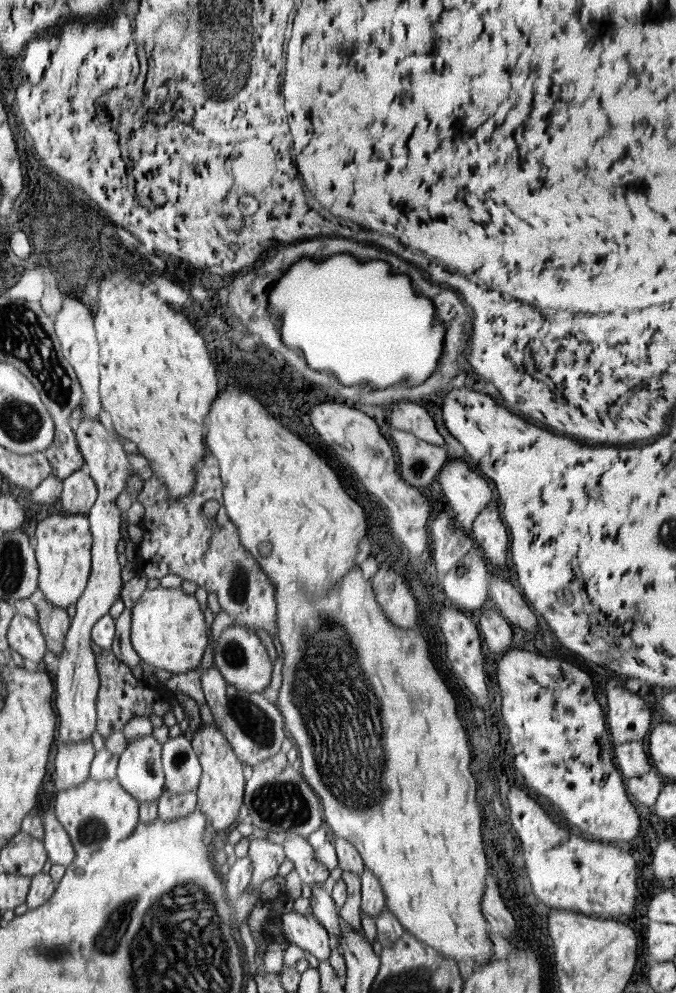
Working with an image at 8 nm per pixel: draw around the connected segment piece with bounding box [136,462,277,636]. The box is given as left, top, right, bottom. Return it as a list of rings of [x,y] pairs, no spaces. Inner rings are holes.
[[[204,462],[200,464],[195,469],[193,489],[177,499],[171,497],[167,486],[161,484],[156,475],[143,481],[136,500],[145,508],[144,516],[138,523],[143,537],[137,545],[138,556],[144,560],[144,574],[148,579],[178,574],[183,580],[206,586],[208,594],[217,594],[221,608],[229,617],[236,619],[238,625],[254,631],[262,628],[273,636],[277,634],[273,582],[252,554],[244,550],[237,526],[225,512],[218,466],[206,466]],[[207,500],[217,500],[220,504],[217,514],[210,518],[202,511]]]

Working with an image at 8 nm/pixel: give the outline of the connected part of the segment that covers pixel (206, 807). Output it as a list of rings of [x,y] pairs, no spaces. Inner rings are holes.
[[[202,723],[193,733],[191,744],[195,755],[199,758],[202,770],[201,780],[196,789],[197,809],[206,815],[217,832],[238,820],[240,806],[244,804],[243,796],[246,785],[243,764],[216,724]]]

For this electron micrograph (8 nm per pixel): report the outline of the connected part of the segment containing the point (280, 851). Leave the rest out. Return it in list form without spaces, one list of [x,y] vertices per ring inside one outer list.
[[[255,840],[253,850],[248,854],[253,864],[250,888],[261,890],[261,884],[277,875],[278,867],[287,859],[284,848],[274,842]]]

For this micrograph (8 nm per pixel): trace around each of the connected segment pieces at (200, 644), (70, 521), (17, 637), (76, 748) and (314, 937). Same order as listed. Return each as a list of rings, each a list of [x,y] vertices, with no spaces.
[[[159,586],[154,589],[146,589],[131,609],[132,646],[142,661],[152,664],[155,669],[162,668],[173,674],[190,672],[200,664],[204,650],[208,646],[208,634],[206,633],[204,613],[200,610],[200,604],[194,595],[184,593],[182,587],[164,588]]]
[[[75,514],[75,515],[51,515],[49,517],[46,517],[45,519],[41,520],[41,522],[36,527],[36,540],[38,540],[38,543],[36,544],[35,548],[35,555],[37,558],[37,563],[39,566],[39,577],[38,577],[38,588],[43,592],[44,598],[51,602],[52,604],[55,604],[57,607],[60,608],[67,608],[69,604],[76,604],[78,597],[82,594],[82,591],[86,588],[87,582],[89,581],[89,574],[91,573],[91,549],[92,549],[92,533],[90,530],[90,523],[88,520],[88,517],[86,514]]]
[[[16,612],[9,624],[7,639],[10,648],[21,654],[24,660],[42,663],[47,642],[37,620]]]
[[[91,738],[78,744],[59,744],[54,760],[55,792],[80,786],[89,778],[91,762],[95,757],[94,744]]]
[[[296,909],[284,913],[280,916],[280,923],[289,943],[308,950],[319,962],[329,960],[329,932],[316,920],[311,909],[304,914]]]

